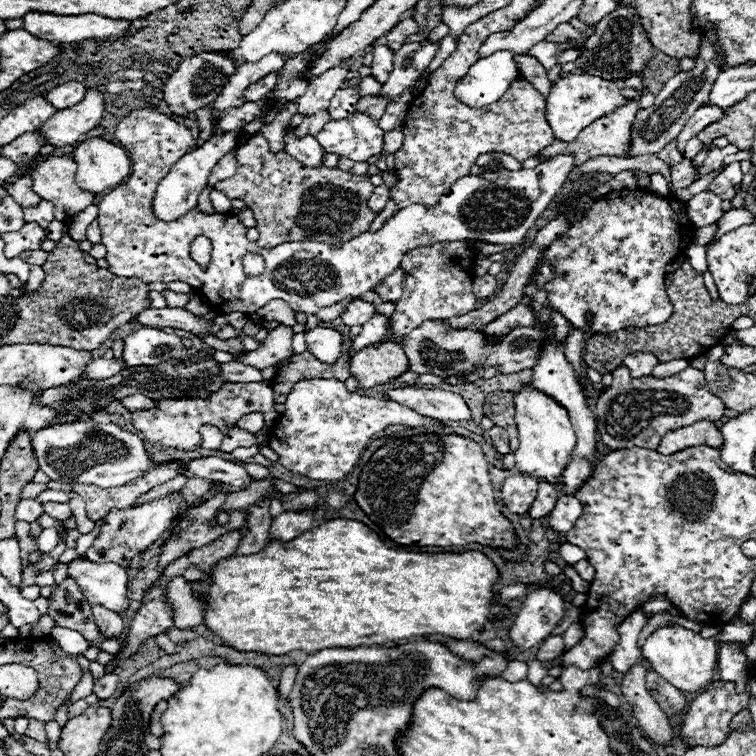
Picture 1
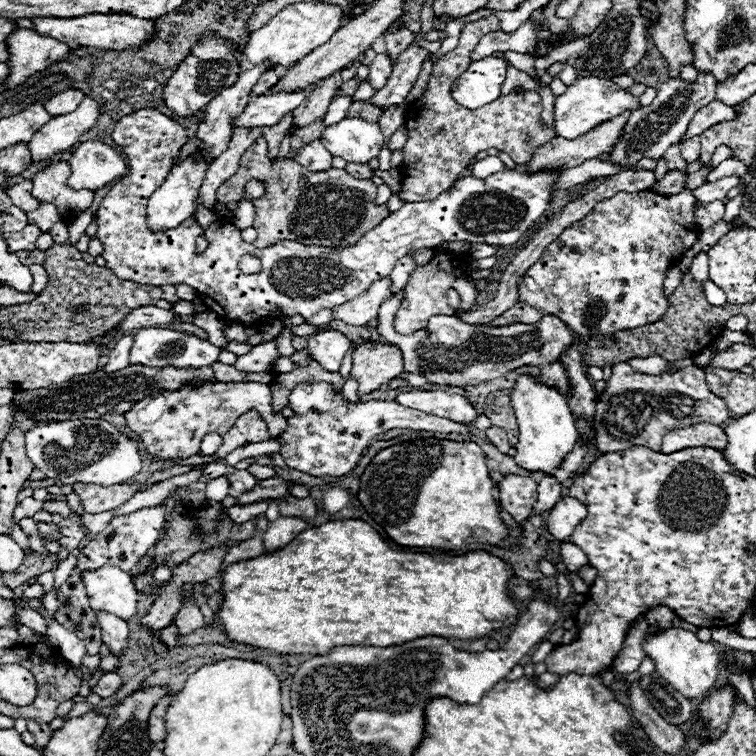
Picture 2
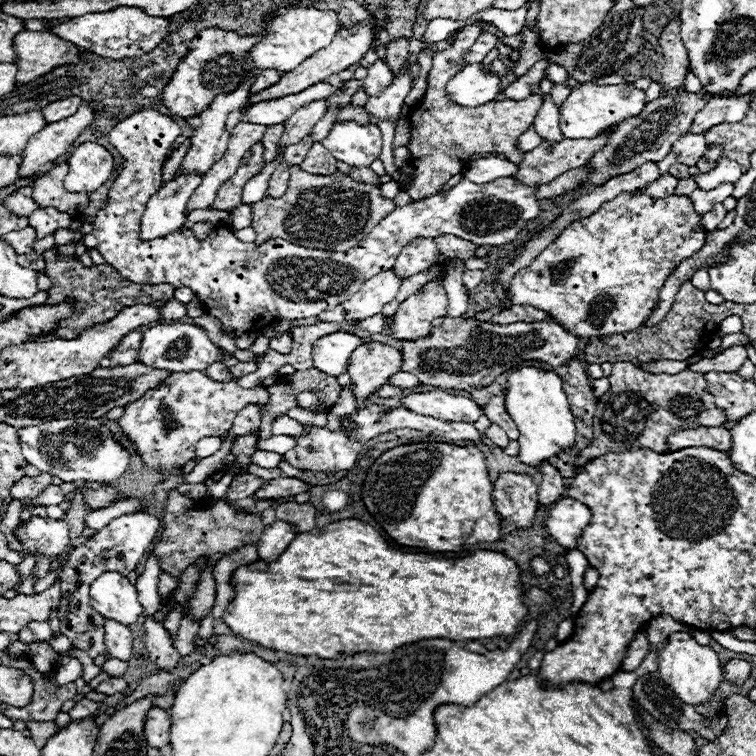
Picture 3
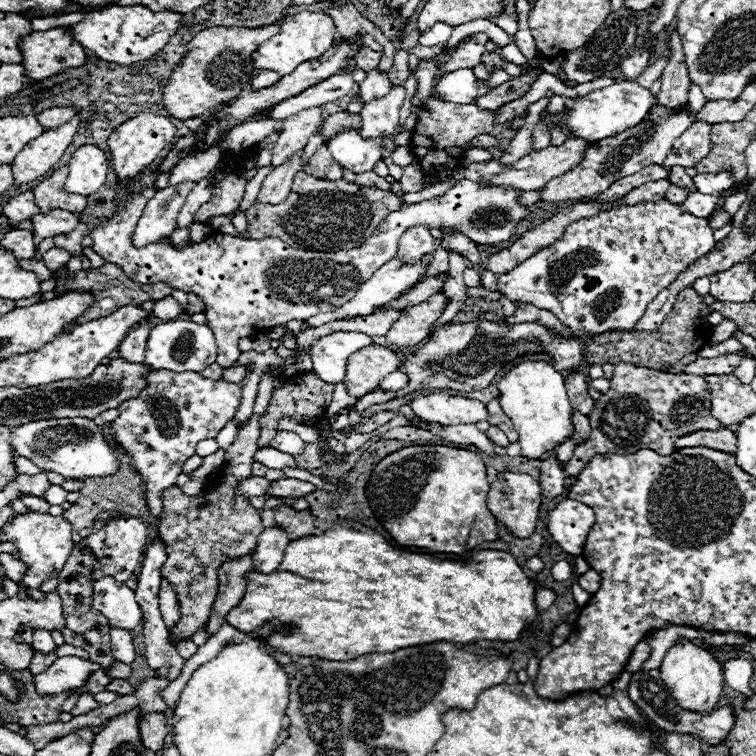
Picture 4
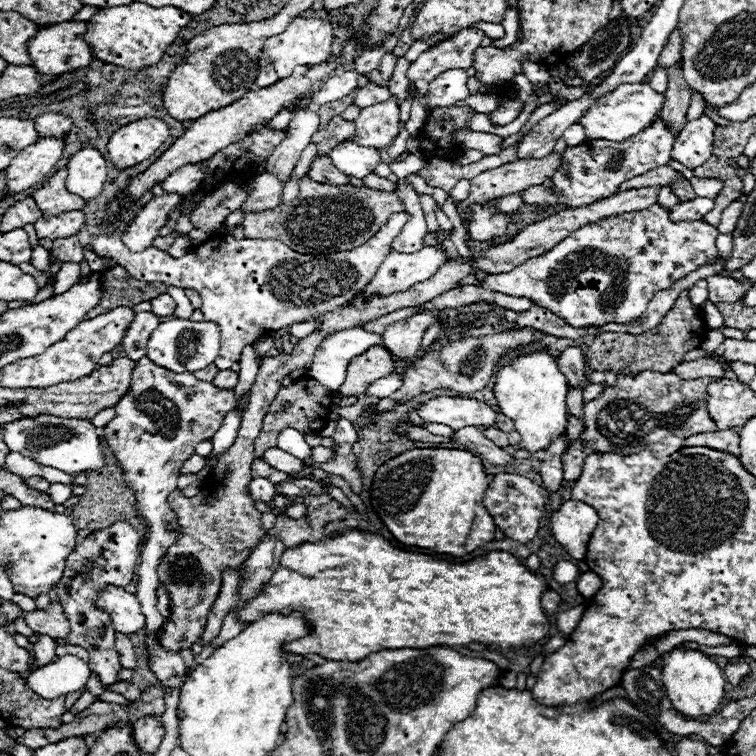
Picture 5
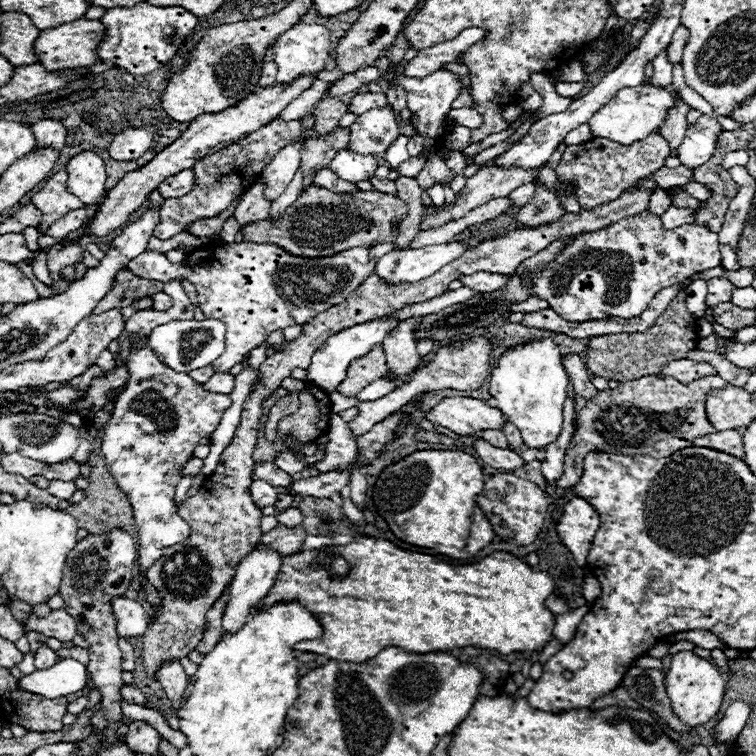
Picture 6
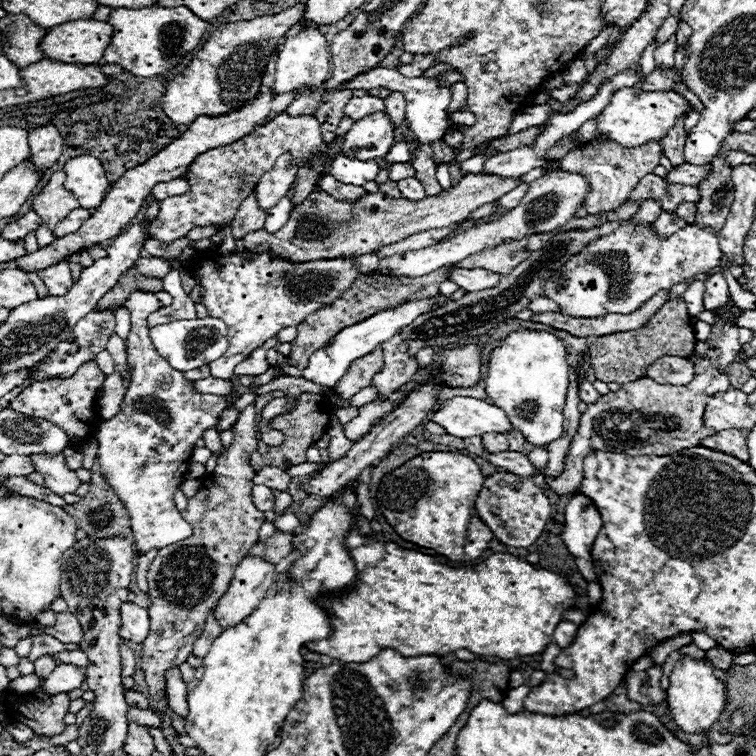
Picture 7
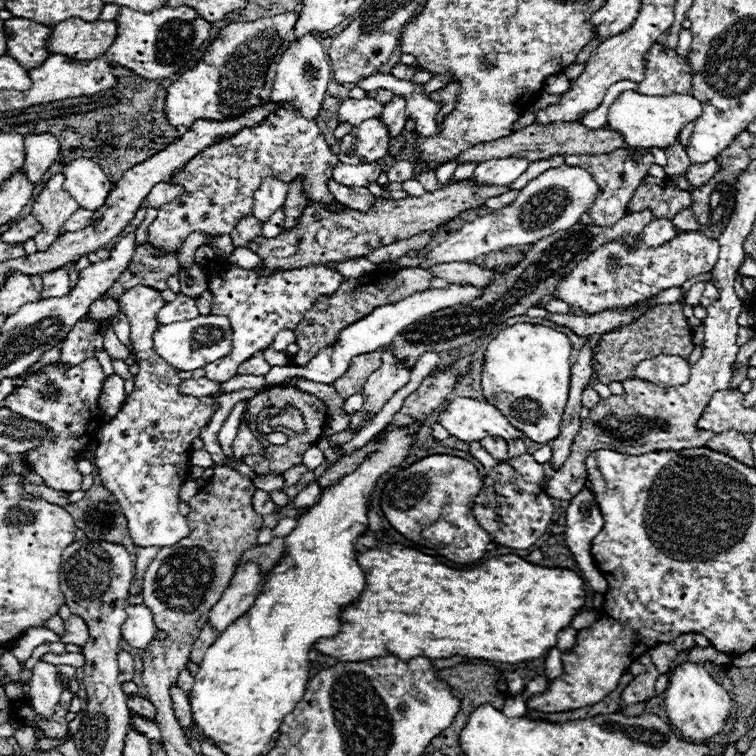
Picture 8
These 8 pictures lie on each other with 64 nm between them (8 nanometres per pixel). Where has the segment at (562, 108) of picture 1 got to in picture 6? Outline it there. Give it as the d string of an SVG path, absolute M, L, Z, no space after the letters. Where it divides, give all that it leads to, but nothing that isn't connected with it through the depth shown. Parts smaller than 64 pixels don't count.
M650 84L622 88L614 94L610 104L602 106L588 120L588 126L592 130L592 138L608 138L618 144L632 144L636 140L642 140L660 128L660 124L666 120L668 108L672 108L672 104L674 104L674 98L670 92L654 88Z

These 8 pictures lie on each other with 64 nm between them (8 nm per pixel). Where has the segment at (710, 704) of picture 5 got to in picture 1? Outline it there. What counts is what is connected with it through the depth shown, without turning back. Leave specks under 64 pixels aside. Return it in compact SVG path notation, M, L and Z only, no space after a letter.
M680 624L656 628L640 650L642 650L642 658L648 660L652 668L678 690L692 692L692 694L702 692L714 680L714 674L716 674L714 670L718 662L716 640L714 638L704 640L698 632L692 632Z

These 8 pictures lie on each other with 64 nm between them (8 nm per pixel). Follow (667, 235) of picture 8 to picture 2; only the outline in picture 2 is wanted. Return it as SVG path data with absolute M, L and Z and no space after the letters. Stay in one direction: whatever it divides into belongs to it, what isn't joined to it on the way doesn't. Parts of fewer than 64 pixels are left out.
M724 176L722 180L716 180L714 184L704 184L696 190L692 190L694 198L700 200L702 204L710 204L712 200L724 200L726 192L734 186L740 184L740 178L738 176Z

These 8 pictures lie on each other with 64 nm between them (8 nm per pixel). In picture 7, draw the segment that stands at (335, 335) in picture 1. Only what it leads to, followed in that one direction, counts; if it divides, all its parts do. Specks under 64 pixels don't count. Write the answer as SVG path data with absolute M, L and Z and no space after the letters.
M438 294L434 298L426 298L426 300L412 300L412 302L406 302L402 306L398 306L396 310L386 310L386 312L378 312L376 316L370 316L368 320L362 320L358 324L352 324L348 328L344 328L342 332L338 332L334 336L334 340L330 340L330 344L326 344L324 348L320 348L318 352L314 352L314 356L310 358L310 364L302 370L302 376L318 386L324 386L324 388L334 388L338 384L338 380L346 374L346 370L350 368L352 360L360 358L360 356L366 356L370 354L376 346L384 344L386 340L390 340L398 330L402 330L404 326L412 324L420 314L424 312L430 312L430 306L434 302L440 302L444 304L448 300L448 296L444 294Z

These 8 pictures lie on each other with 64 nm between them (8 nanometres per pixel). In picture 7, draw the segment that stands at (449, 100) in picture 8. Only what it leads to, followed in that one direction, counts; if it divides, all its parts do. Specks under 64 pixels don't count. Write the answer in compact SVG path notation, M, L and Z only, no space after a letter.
M456 82L452 86L452 102L448 106L448 114L460 110L466 104L466 84L464 82Z

